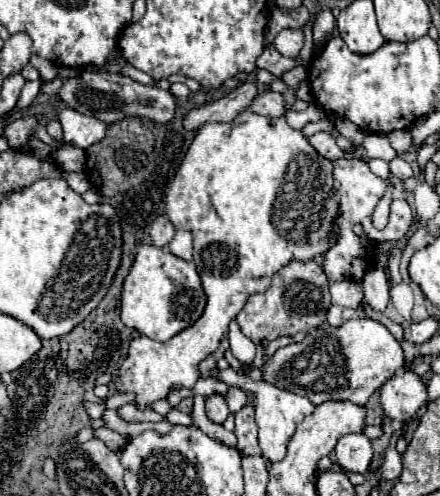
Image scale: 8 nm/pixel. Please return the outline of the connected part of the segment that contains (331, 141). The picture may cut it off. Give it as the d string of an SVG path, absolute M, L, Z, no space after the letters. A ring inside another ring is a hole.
M318 131L318 133L312 135L308 141L310 141L310 145L312 145L322 157L326 157L326 159L330 159L330 161L340 159L345 153L354 152L352 150L340 149L340 147L336 145L336 139L334 139L330 133L326 133L326 131Z

